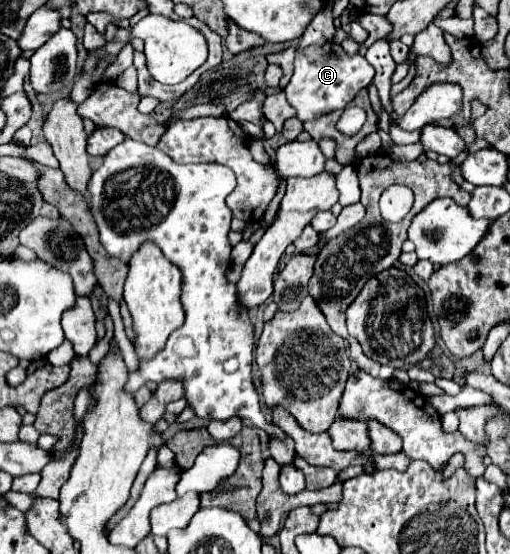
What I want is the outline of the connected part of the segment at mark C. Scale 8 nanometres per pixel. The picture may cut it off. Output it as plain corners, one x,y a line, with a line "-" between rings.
326,43
322,47
308,47
296,55
294,75
284,91
288,103
296,109
296,117
306,123
336,109
346,109
354,95
364,89
372,81
372,77
374,67
362,55
348,57
340,45

